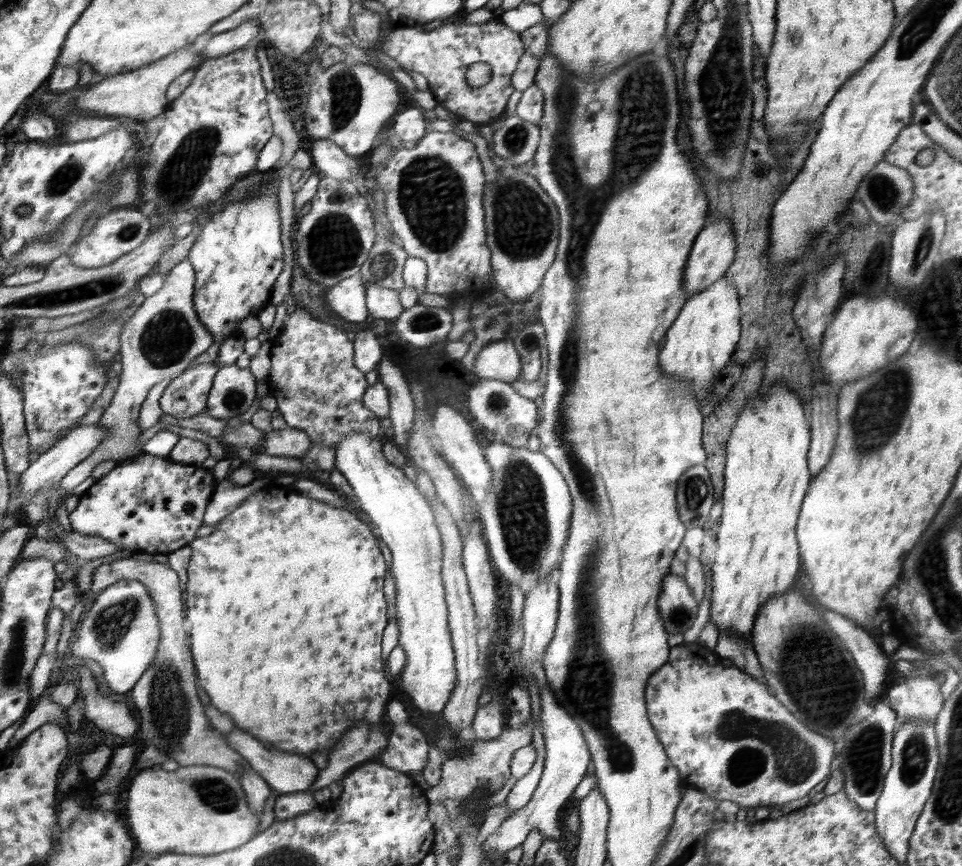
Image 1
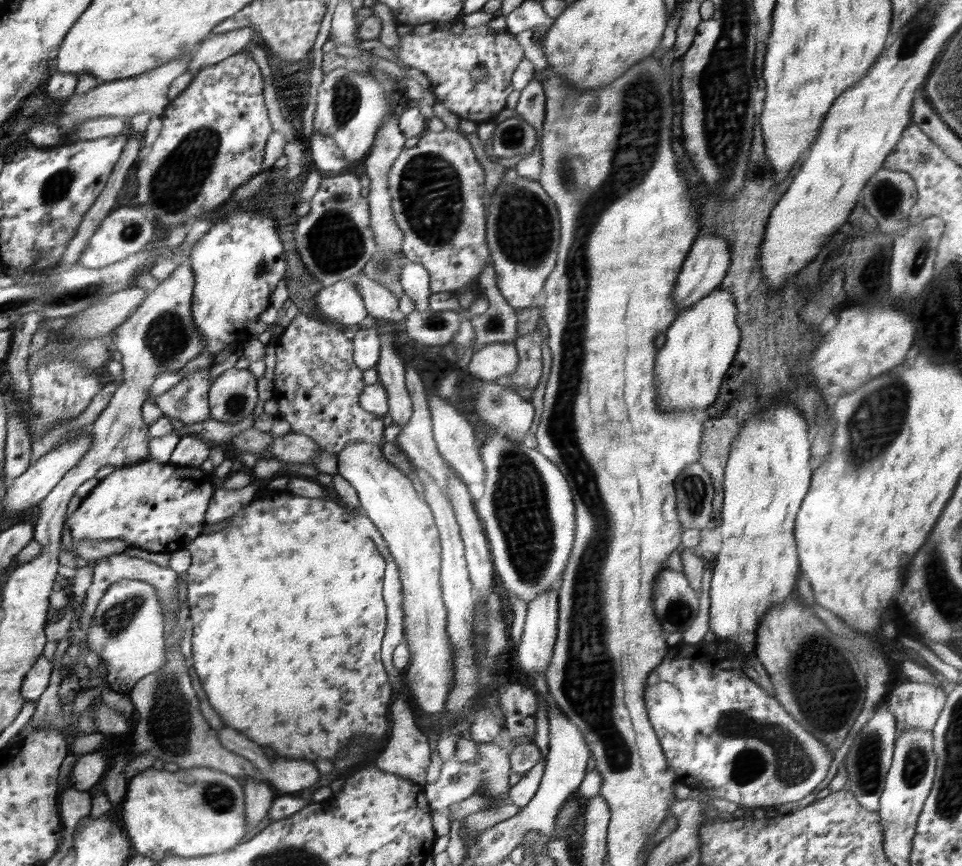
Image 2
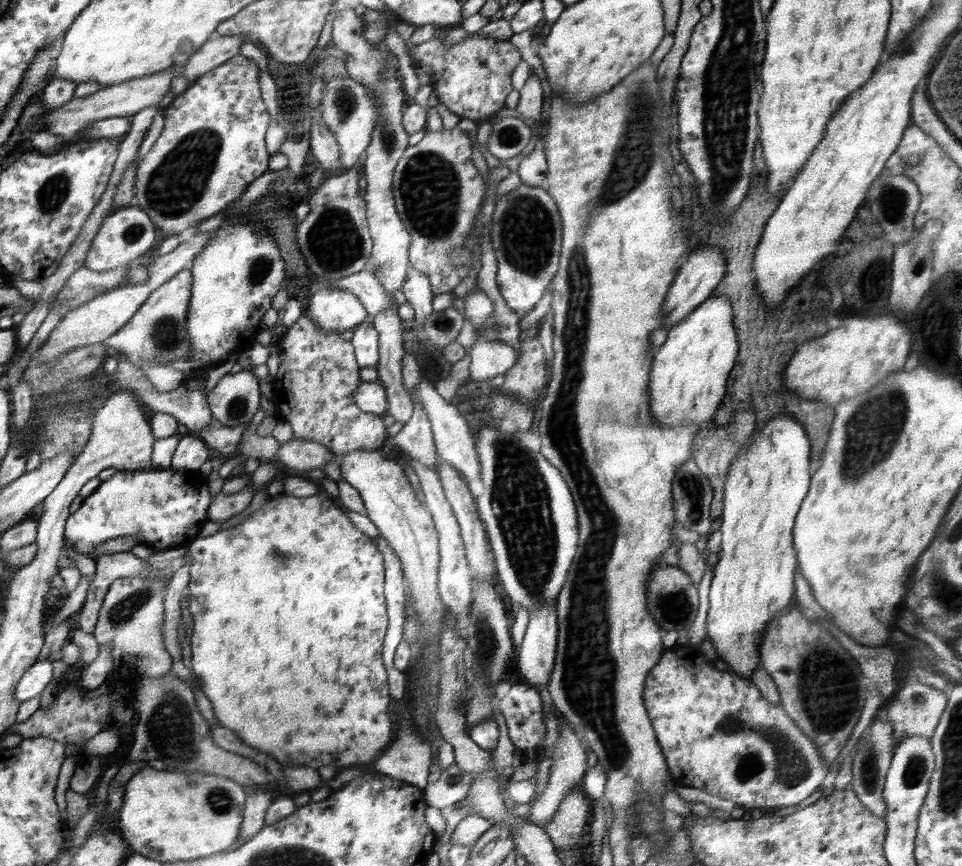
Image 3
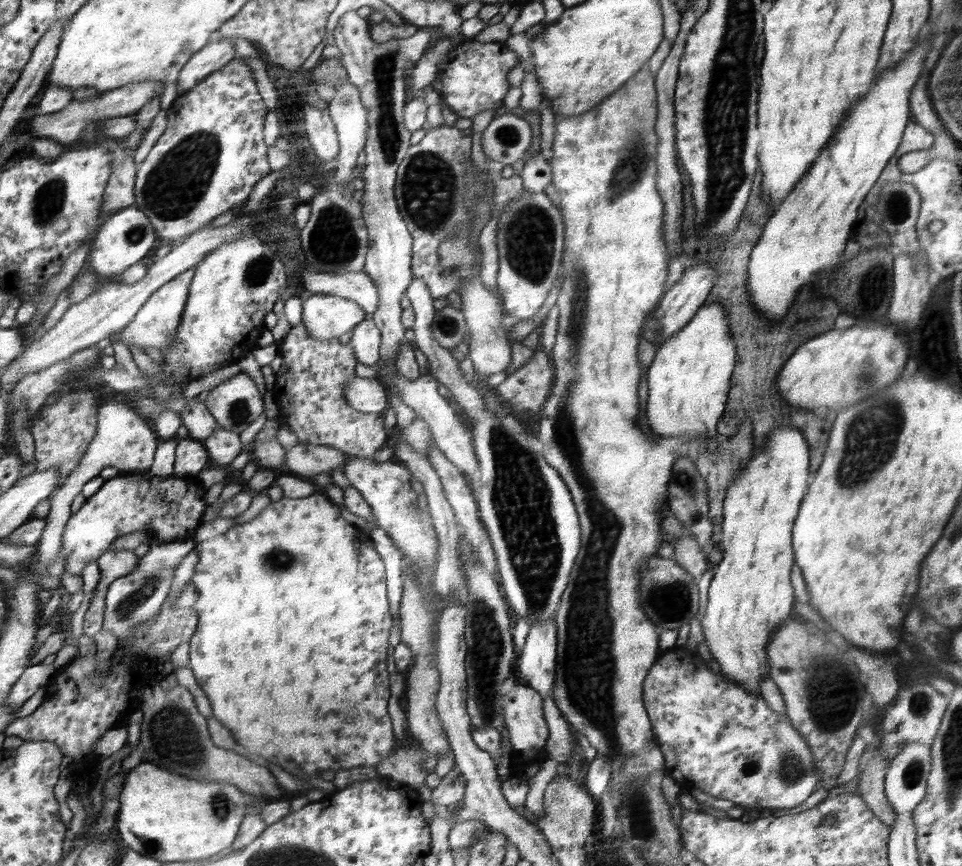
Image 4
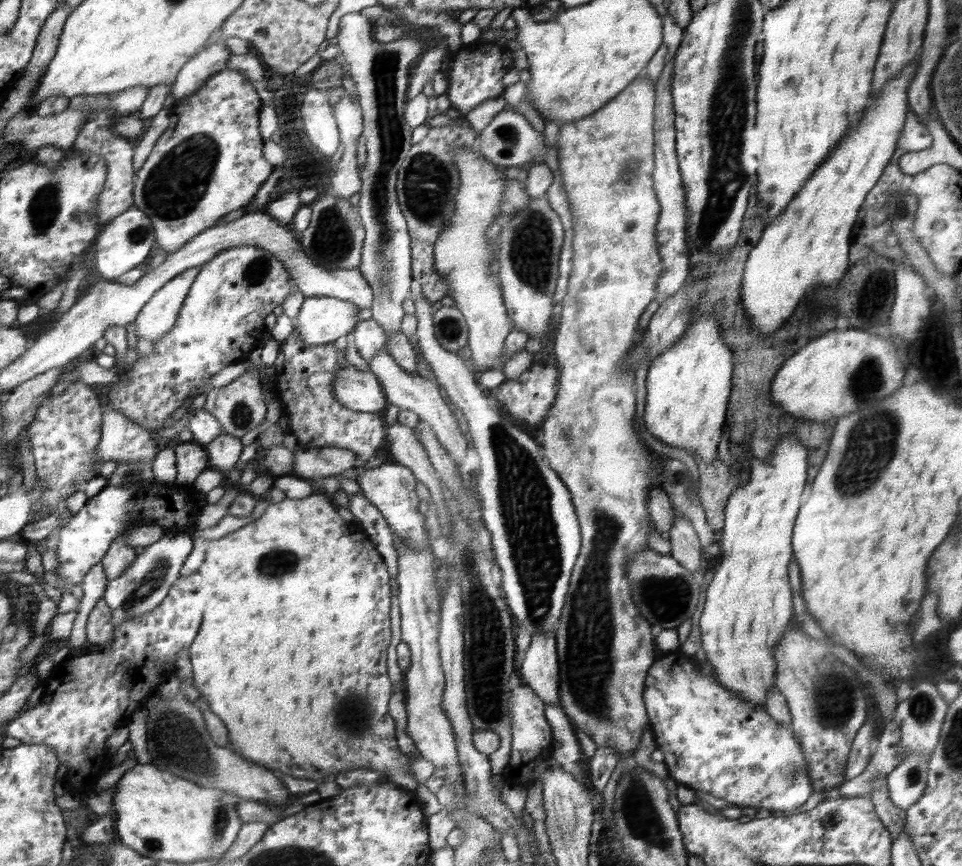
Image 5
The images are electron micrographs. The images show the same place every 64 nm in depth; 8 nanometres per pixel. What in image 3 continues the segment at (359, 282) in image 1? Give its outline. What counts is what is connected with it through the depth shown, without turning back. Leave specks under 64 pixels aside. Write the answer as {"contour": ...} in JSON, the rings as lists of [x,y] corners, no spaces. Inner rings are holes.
{"contour":[[[340,287],[314,290],[304,314],[318,323],[320,331],[340,333],[355,328],[370,318],[360,299]]]}

